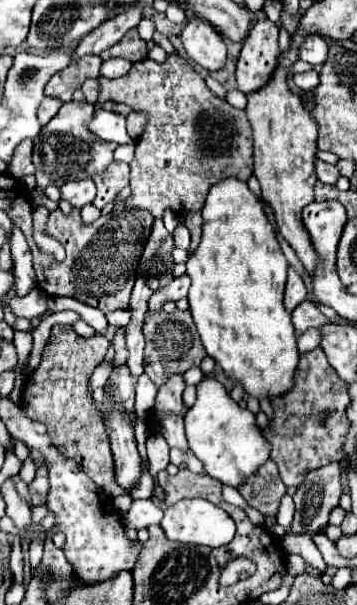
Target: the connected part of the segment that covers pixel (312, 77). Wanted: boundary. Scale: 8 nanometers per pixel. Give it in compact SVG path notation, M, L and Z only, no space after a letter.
M314 69L296 75L296 85L298 85L302 91L314 91L314 89L318 87L318 83L320 83L320 75L318 75Z

